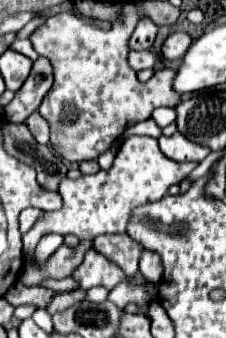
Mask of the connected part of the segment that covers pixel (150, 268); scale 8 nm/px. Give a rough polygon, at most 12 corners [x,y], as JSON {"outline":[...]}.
{"outline":[[142,253],[140,273],[160,283],[164,268],[158,253]]}

